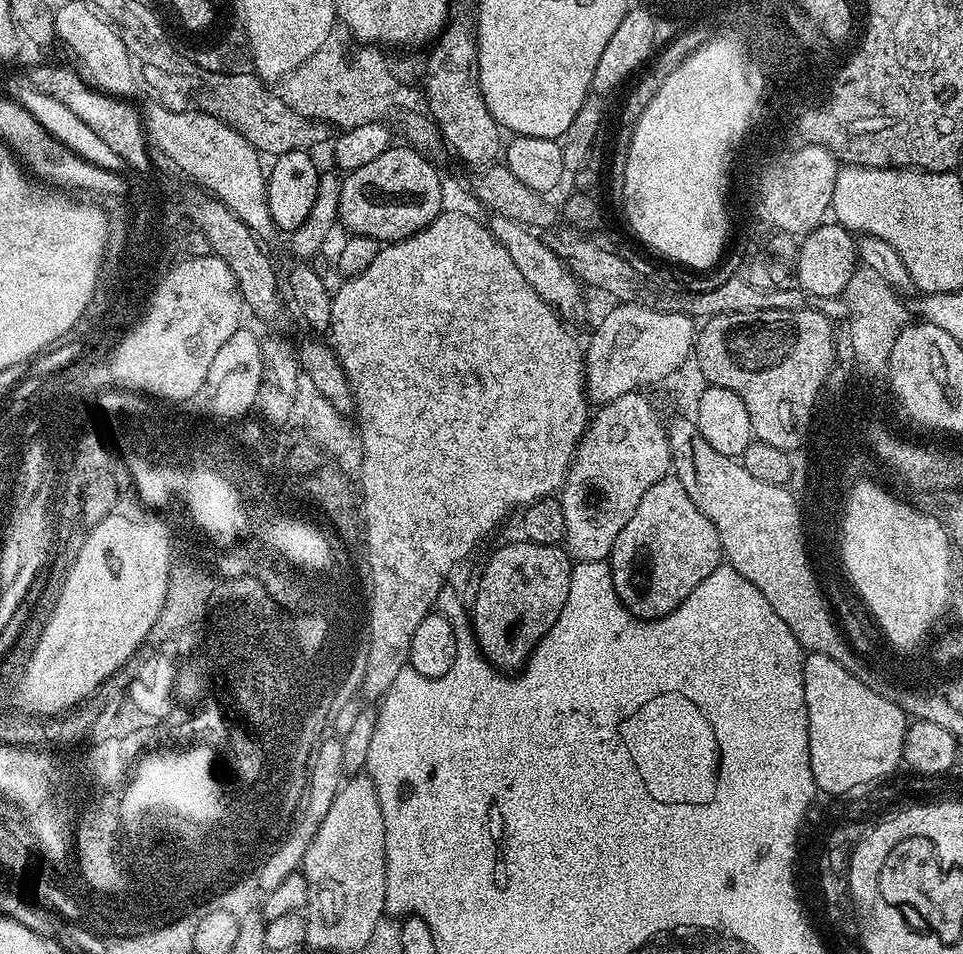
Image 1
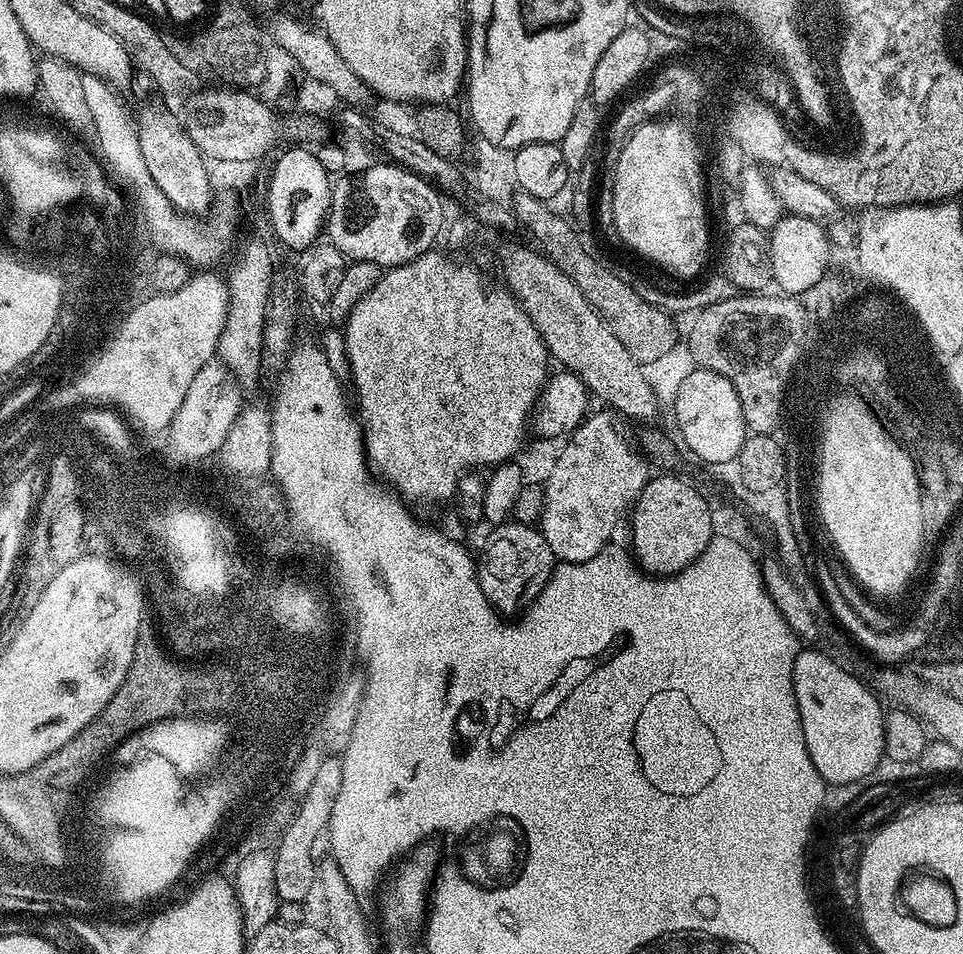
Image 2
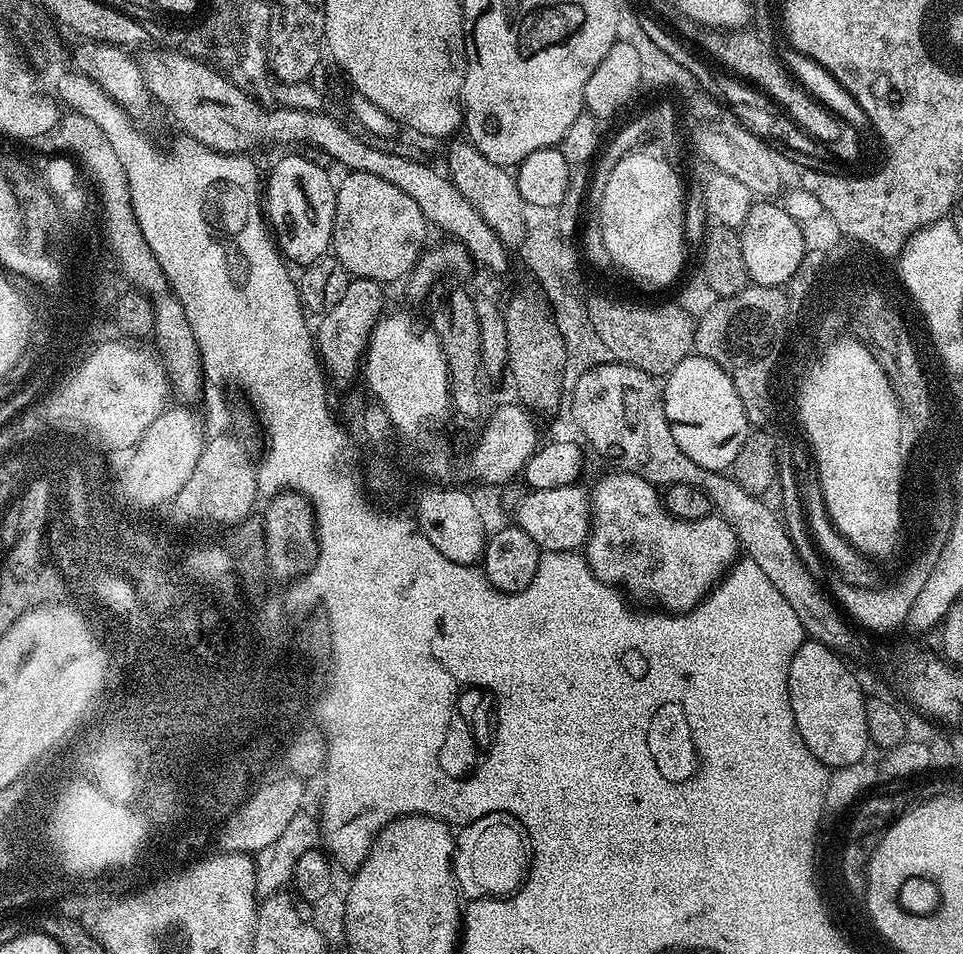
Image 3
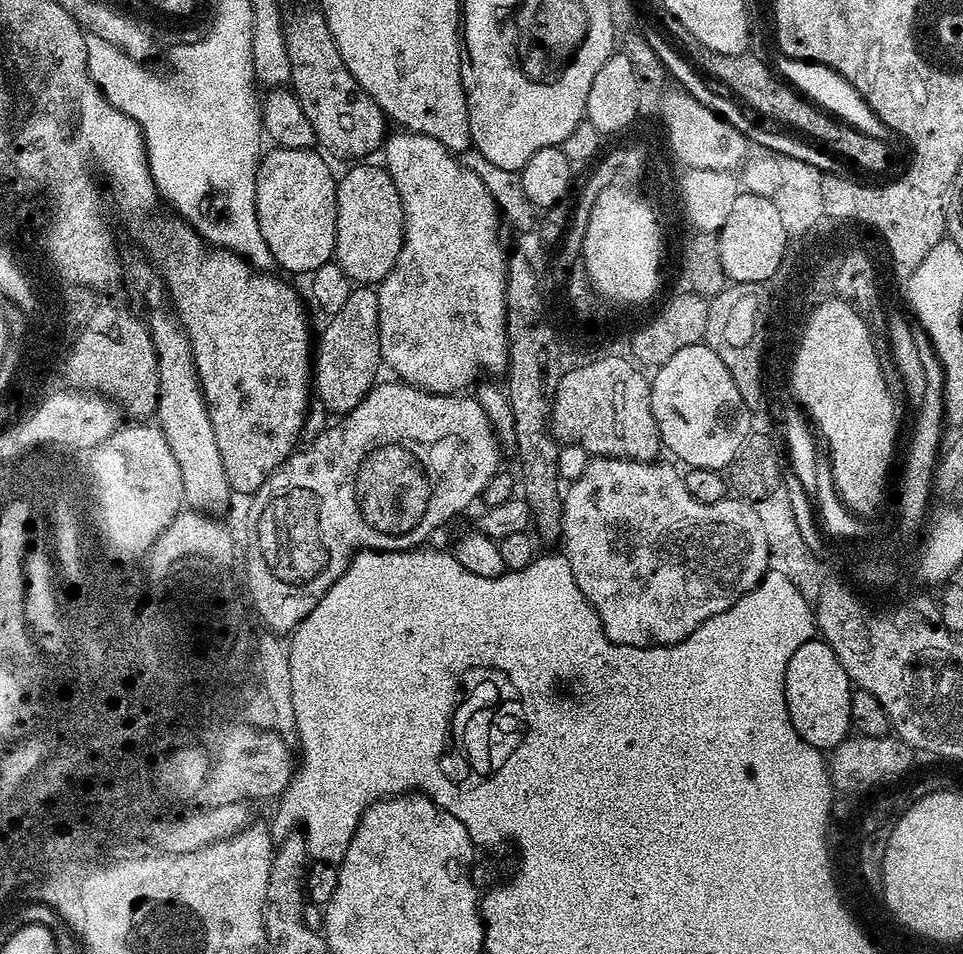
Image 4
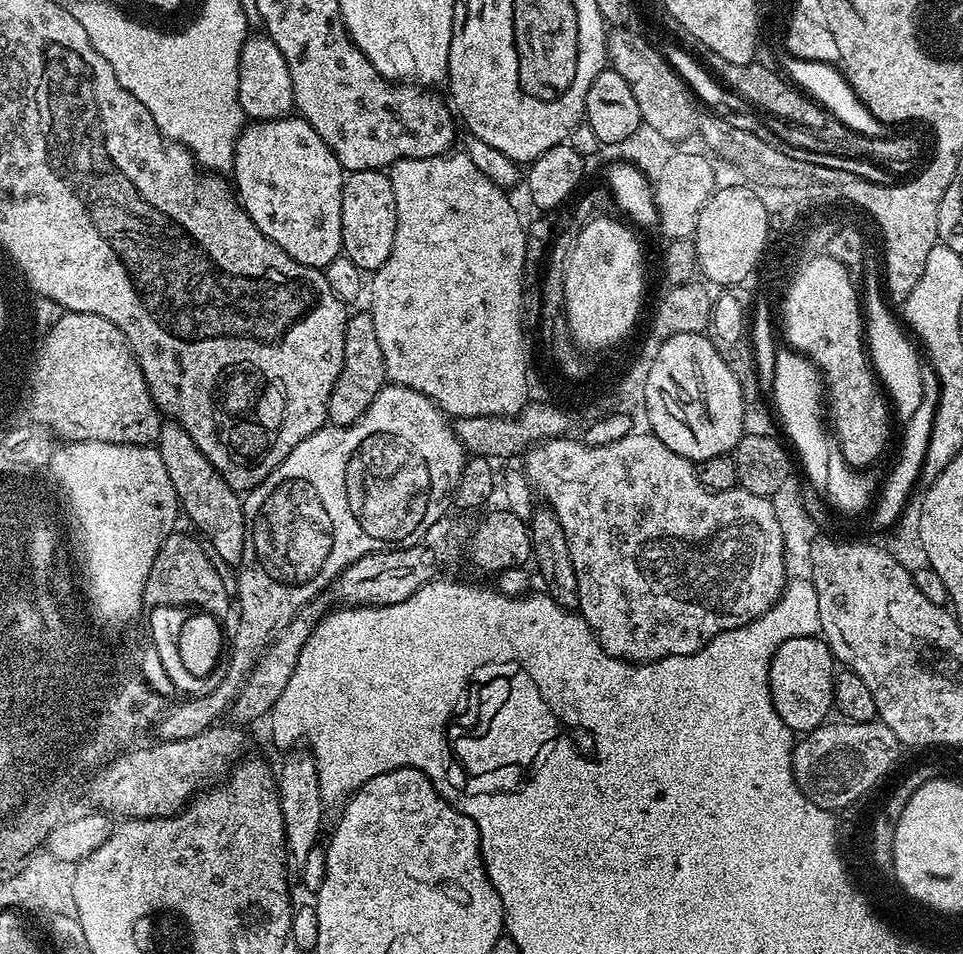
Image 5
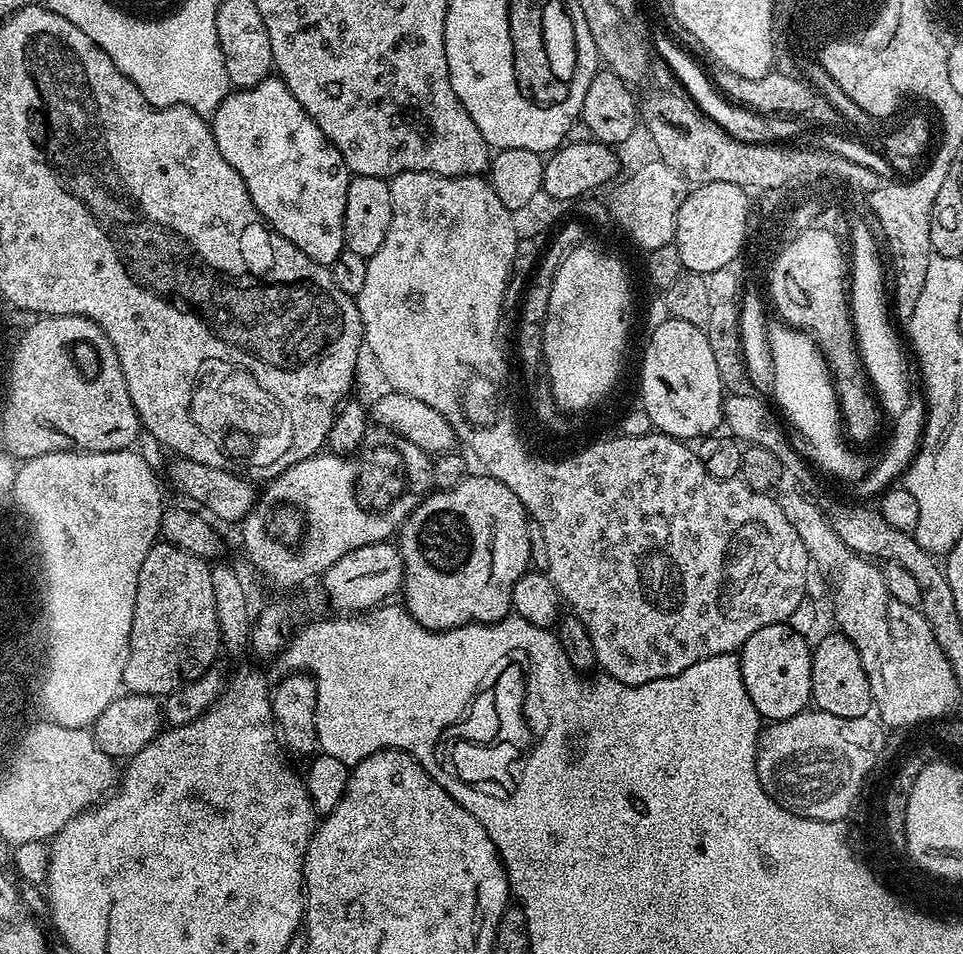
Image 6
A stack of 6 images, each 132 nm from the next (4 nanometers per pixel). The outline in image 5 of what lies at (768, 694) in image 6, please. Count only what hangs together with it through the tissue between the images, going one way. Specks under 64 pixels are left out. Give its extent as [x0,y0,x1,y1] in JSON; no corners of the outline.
[768,636,836,734]

